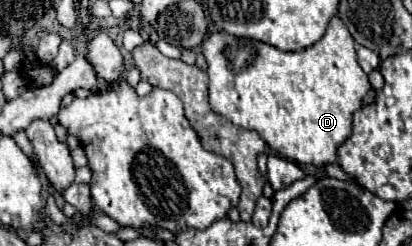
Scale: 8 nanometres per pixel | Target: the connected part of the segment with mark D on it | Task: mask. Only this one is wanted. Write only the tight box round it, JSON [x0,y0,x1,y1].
[203,17,371,167]

